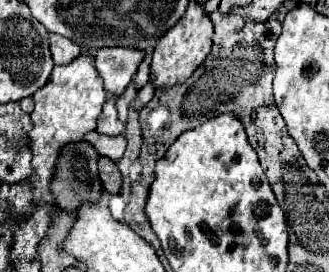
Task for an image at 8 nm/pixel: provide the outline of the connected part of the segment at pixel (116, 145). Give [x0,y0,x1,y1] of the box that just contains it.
[85,131,127,161]

